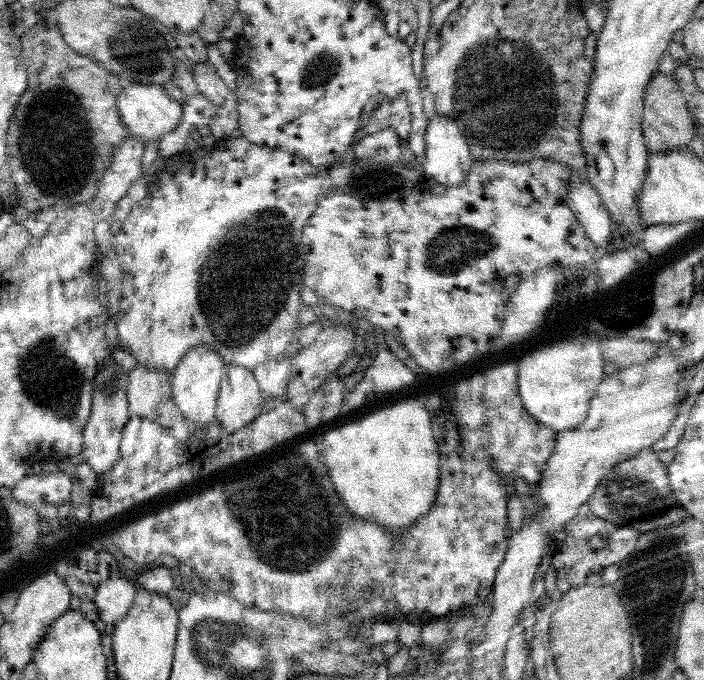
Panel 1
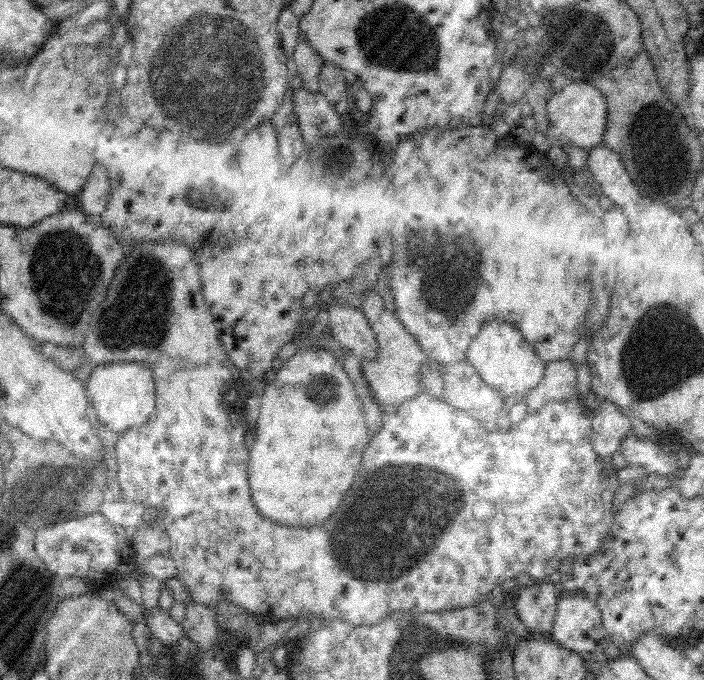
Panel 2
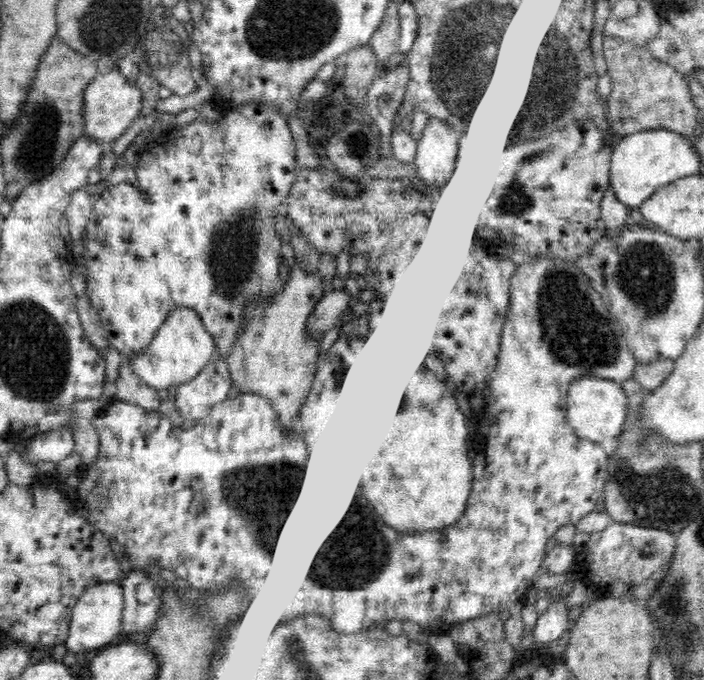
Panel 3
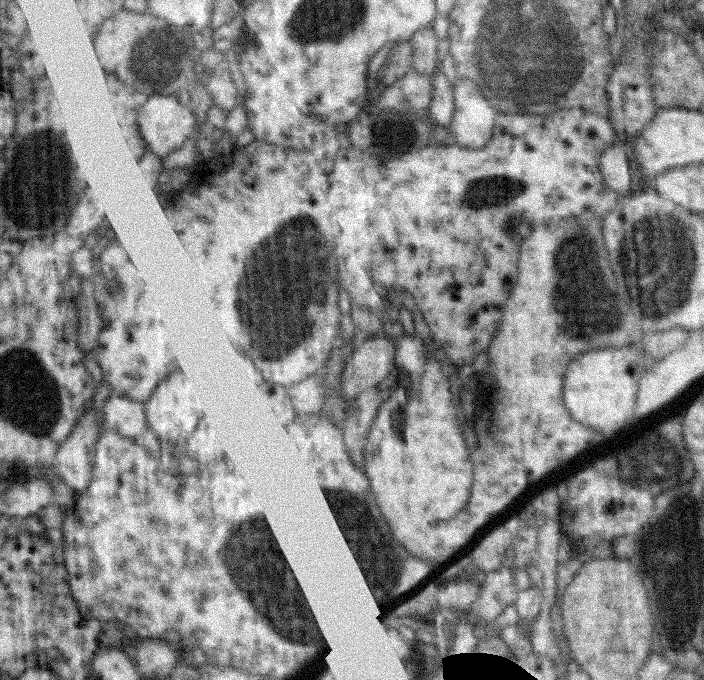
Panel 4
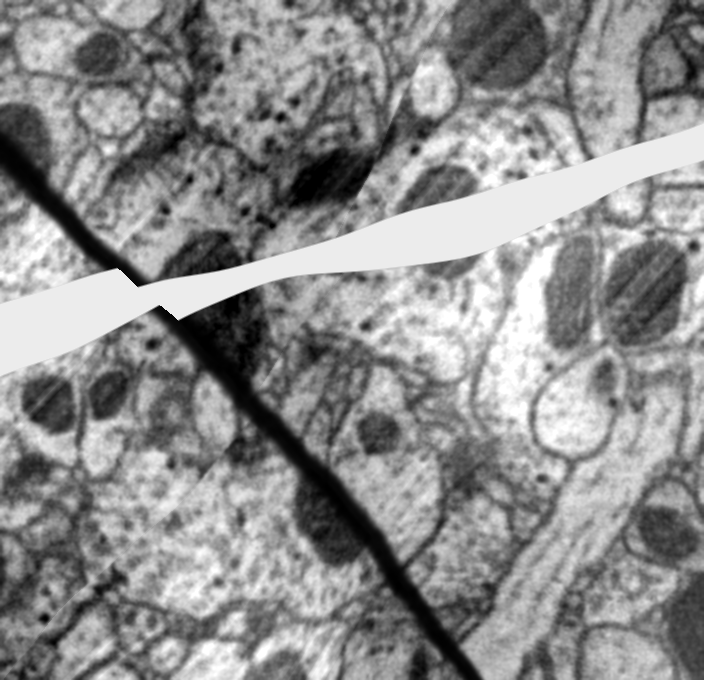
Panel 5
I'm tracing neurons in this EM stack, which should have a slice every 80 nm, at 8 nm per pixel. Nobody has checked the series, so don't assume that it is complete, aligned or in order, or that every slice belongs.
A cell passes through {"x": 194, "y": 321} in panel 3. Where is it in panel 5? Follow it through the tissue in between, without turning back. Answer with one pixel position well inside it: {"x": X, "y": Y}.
{"x": 213, "y": 407}

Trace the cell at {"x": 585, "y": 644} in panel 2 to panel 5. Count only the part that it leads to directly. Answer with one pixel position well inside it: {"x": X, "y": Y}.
{"x": 168, "y": 654}

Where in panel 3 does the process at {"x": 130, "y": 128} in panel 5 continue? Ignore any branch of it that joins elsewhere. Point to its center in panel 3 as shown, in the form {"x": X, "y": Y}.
{"x": 112, "y": 104}

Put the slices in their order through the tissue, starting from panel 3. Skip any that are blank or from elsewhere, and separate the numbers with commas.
3, 2, 4, 1, 5

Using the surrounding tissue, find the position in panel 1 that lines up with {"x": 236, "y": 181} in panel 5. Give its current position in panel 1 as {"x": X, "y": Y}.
{"x": 286, "y": 175}

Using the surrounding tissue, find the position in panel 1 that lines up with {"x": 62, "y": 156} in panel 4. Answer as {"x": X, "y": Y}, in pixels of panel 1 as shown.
{"x": 80, "y": 116}

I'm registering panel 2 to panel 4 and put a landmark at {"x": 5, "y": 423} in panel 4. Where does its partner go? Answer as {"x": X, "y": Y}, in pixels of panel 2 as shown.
{"x": 679, "y": 389}

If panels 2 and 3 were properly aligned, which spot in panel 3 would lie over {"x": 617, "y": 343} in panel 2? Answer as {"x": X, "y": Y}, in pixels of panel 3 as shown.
{"x": 72, "y": 344}

